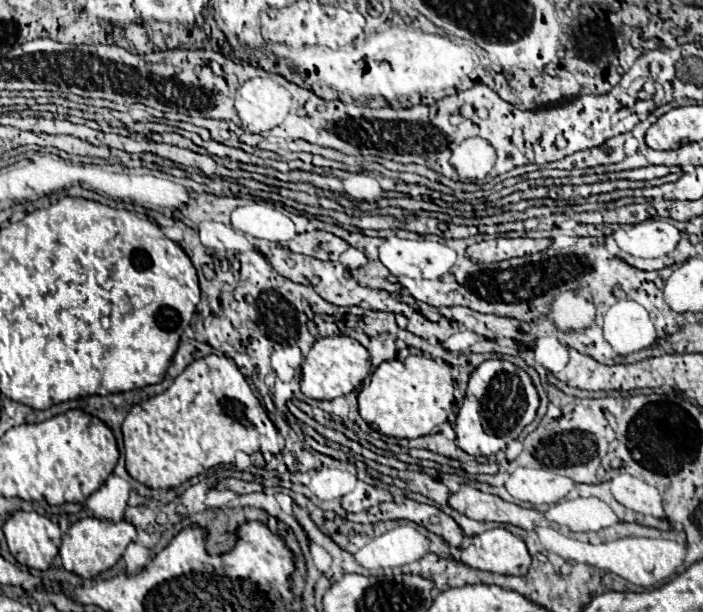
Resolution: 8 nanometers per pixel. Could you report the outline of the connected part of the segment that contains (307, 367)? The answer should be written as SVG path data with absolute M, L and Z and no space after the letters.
M330 336L320 338L310 348L304 366L302 366L301 391L314 400L334 400L356 390L370 372L368 350L348 336Z

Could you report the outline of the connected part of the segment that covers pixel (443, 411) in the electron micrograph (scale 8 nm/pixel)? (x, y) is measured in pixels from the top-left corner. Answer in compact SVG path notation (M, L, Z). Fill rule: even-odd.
M408 356L406 360L382 362L370 382L358 394L358 412L366 424L384 436L420 438L448 420L454 408L454 380L450 366L442 360Z

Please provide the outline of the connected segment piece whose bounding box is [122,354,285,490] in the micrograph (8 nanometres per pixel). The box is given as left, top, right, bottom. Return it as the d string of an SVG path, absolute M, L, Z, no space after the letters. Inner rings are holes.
M210 354L206 358L194 360L162 394L132 406L126 420L122 422L122 436L124 436L124 456L126 456L126 470L128 474L148 488L178 488L186 480L204 474L208 468L218 464L232 464L234 454L238 450L252 454L252 452L270 452L279 454L285 446L285 440L274 426L272 420L254 392L250 390L246 378L238 370L236 362L226 356ZM224 400L236 400L244 406L244 420L236 420L234 416L226 414Z

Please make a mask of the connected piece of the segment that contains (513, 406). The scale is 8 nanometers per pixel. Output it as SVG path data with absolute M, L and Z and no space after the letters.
M486 360L482 362L476 372L472 372L468 390L464 396L464 404L458 412L456 420L456 444L472 456L492 456L498 450L504 450L506 444L518 438L528 426L538 410L538 394L530 380L530 376L506 362L506 360Z

